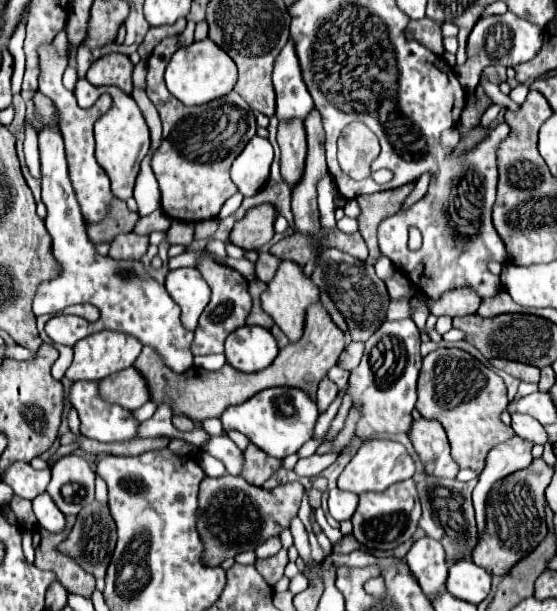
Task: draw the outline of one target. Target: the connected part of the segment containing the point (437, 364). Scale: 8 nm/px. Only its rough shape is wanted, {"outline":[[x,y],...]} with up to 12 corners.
{"outline":[[451,347],[423,357],[415,409],[479,473],[515,435],[503,379]]}

